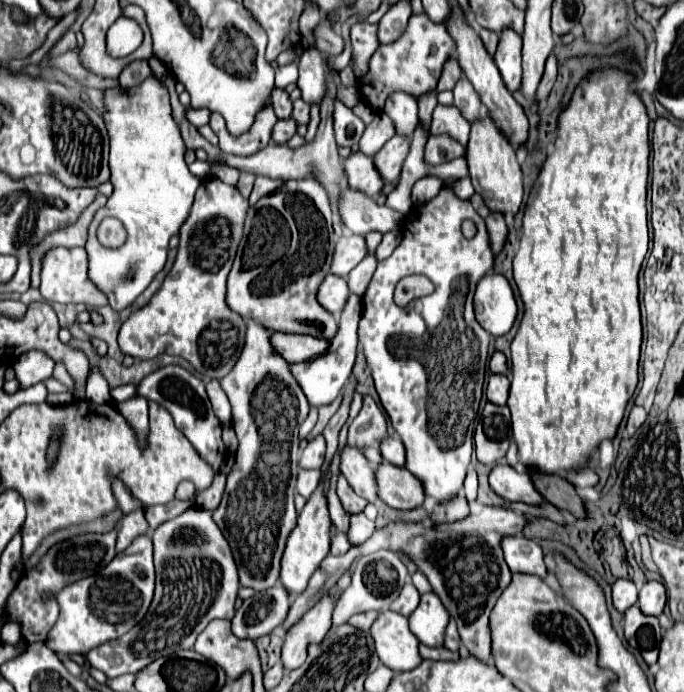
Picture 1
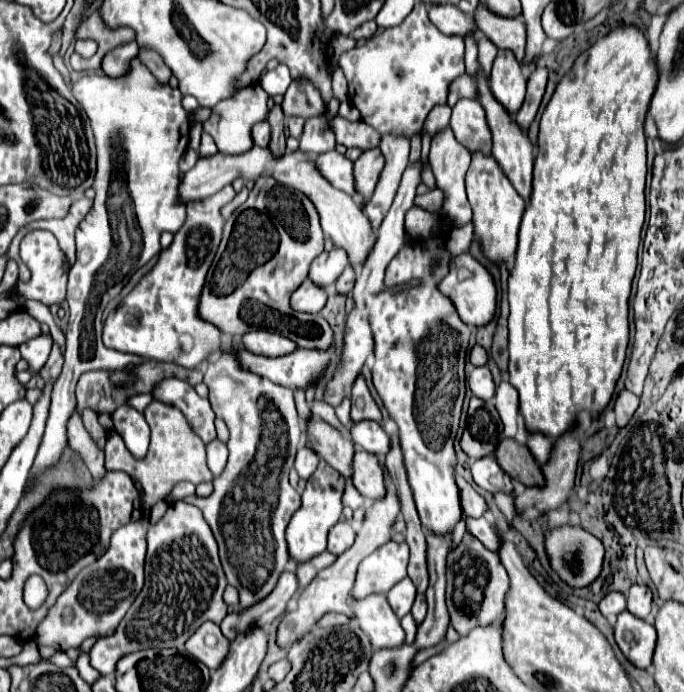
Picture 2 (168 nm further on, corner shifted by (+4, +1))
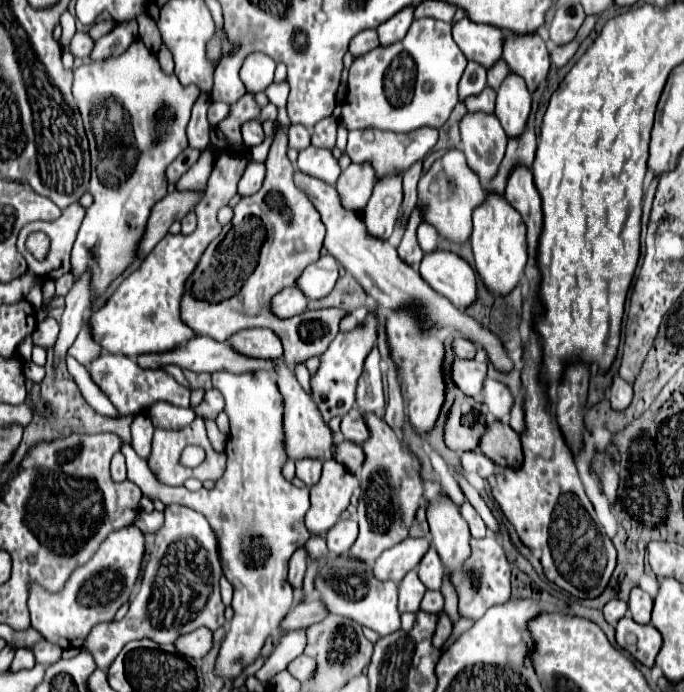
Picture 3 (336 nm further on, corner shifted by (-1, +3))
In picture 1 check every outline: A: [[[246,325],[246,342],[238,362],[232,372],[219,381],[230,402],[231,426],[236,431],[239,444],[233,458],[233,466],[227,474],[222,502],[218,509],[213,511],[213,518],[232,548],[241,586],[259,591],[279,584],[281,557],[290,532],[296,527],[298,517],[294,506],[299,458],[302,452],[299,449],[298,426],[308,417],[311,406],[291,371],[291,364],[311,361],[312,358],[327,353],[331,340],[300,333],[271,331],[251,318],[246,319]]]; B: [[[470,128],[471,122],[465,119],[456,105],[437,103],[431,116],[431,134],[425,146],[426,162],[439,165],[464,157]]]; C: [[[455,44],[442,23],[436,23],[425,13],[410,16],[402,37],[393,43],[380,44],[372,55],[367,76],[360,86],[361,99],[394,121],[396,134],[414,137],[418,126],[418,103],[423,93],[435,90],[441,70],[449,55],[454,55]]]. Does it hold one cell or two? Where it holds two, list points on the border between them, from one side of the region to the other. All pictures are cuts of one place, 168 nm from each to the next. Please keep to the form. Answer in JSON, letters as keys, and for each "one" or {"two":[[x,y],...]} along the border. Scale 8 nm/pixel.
{"A":{"two":[[274,331],[270,338],[271,345],[290,364]]},"B":{"two":[[430,134],[450,134],[465,146]]},"C":{"two":[[417,97],[404,90],[393,90],[385,99],[383,109]]}}

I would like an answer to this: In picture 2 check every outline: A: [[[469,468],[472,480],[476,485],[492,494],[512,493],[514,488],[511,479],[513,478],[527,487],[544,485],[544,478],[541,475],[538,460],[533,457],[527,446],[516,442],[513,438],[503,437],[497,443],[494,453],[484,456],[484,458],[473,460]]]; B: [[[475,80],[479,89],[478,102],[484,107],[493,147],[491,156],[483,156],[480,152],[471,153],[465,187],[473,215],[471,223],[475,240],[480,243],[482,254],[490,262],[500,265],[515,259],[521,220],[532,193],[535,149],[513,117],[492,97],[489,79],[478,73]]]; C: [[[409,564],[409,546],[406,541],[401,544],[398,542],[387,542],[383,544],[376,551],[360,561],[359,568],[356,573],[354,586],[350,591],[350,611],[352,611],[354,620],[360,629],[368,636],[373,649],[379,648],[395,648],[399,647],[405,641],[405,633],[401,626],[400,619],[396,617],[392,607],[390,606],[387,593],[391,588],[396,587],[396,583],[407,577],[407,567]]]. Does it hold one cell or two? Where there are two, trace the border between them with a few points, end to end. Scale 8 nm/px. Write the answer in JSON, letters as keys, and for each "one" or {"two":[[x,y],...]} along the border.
{"A":{"two":[[492,453],[496,463],[511,478]]},"B":{"two":[[491,154],[509,183],[526,203]]},"C":{"two":[[386,595],[380,592],[372,592],[358,599],[350,599]]}}

